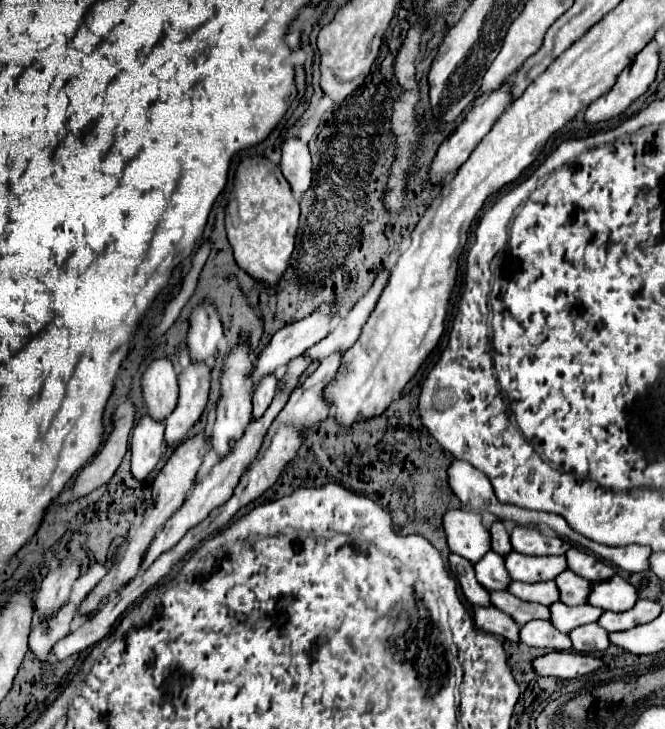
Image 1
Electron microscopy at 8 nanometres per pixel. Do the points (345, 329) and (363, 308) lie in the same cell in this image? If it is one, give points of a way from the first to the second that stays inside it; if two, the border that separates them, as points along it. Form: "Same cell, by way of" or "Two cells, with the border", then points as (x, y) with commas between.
Same cell, by way of (353, 320)

